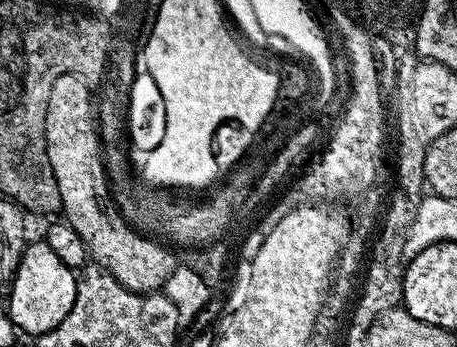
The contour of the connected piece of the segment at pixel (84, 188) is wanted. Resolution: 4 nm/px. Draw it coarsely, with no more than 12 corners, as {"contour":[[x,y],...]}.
{"contour":[[81,75],[52,82],[46,153],[65,223],[133,292],[180,260],[118,215],[96,104]]}

